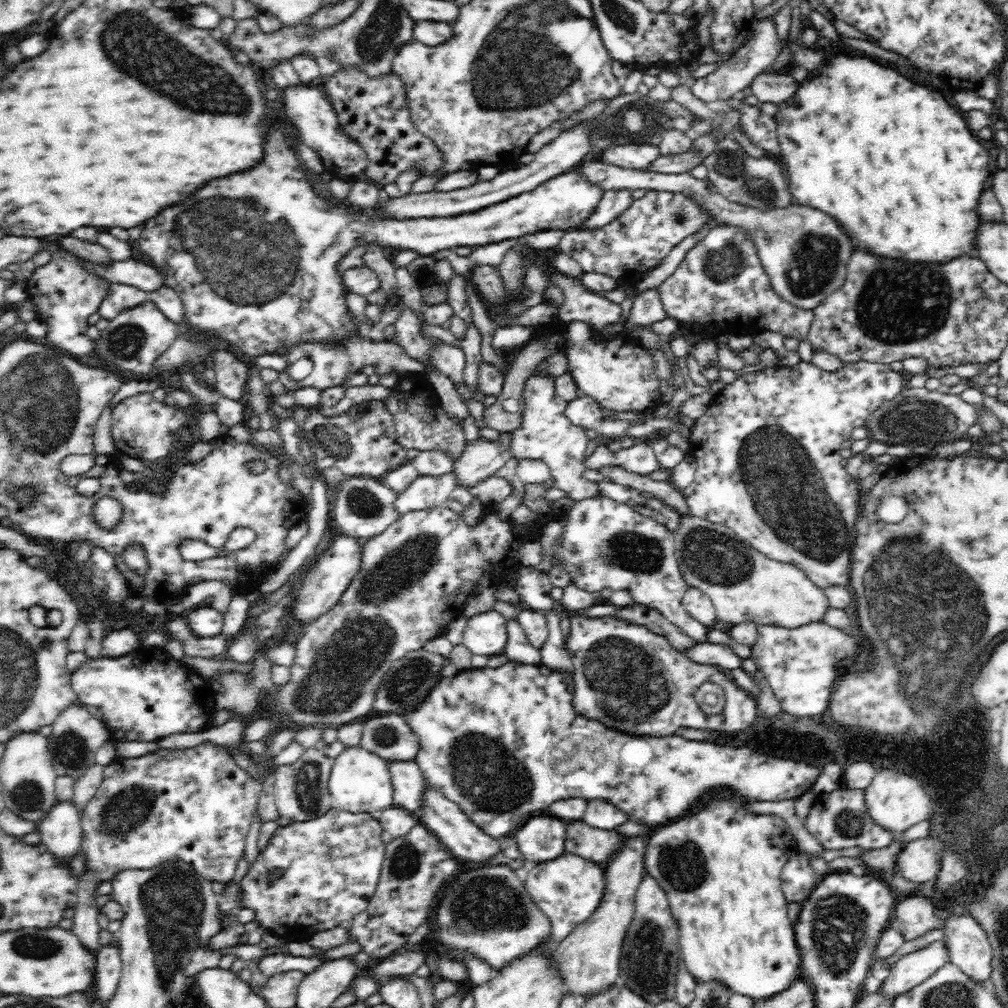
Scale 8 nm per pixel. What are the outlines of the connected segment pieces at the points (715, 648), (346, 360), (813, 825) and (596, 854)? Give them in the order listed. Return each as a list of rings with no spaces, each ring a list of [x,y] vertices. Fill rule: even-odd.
[[[698,643],[686,653],[694,662],[714,665],[726,672],[742,668],[743,660],[734,654],[730,646],[724,644]]]
[[[364,331],[357,337],[348,339],[343,347],[342,345],[308,343],[290,347],[286,355],[288,357],[288,367],[279,372],[278,378],[284,384],[284,388],[292,392],[298,387],[312,387],[323,391],[338,386],[352,372],[360,373],[365,367],[369,366],[374,367],[375,372],[380,376],[389,374],[392,369],[404,374],[404,372],[422,372],[425,368],[418,360],[409,358],[400,345],[386,340],[372,341],[364,335]],[[300,358],[310,358],[314,366],[312,366],[312,372],[306,378],[296,383],[290,377],[288,368],[298,362]]]
[[[840,788],[836,792],[820,793],[816,796],[812,806],[811,815],[803,823],[804,828],[814,838],[815,844],[827,850],[848,850],[848,848],[860,848],[872,851],[882,850],[892,844],[896,837],[890,832],[878,827],[870,815],[866,814],[864,803],[864,791]]]
[[[567,822],[565,853],[577,854],[594,862],[610,862],[624,846],[624,836],[616,831]]]

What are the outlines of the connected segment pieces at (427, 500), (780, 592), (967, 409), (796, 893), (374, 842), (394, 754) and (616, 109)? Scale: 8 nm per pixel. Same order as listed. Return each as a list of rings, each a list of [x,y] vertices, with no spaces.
[[[418,475],[402,492],[397,492],[394,509],[401,515],[413,510],[444,507],[450,492],[456,488],[456,475],[439,477]]]
[[[680,514],[674,546],[682,577],[690,588],[706,594],[720,625],[742,622],[797,628],[812,621],[823,621],[828,600],[808,576],[792,564],[770,560],[727,526],[714,524],[692,514]]]
[[[905,388],[892,400],[877,408],[866,421],[871,440],[888,445],[925,445],[934,446],[938,443],[950,443],[967,438],[967,431],[972,424],[979,421],[979,416],[991,408],[983,402],[968,404],[959,395],[947,395],[940,390],[929,391],[922,388]]]
[[[804,854],[792,855],[781,872],[781,889],[788,902],[805,901],[820,881]]]
[[[331,808],[325,814],[320,814],[312,820],[302,820],[302,822],[288,823],[286,826],[277,827],[274,834],[271,836],[268,845],[254,858],[247,870],[246,874],[242,876],[242,880],[238,882],[238,905],[241,909],[248,909],[254,913],[254,920],[262,926],[265,930],[274,934],[278,938],[284,938],[287,941],[302,942],[302,939],[308,940],[317,932],[322,930],[330,930],[336,926],[346,926],[350,921],[361,912],[364,912],[369,905],[369,900],[377,891],[377,884],[381,875],[382,862],[384,860],[385,844],[381,840],[381,833],[383,832],[380,821],[370,815],[370,813],[346,812],[342,810],[335,810]]]
[[[396,714],[365,721],[359,745],[390,761],[414,761],[421,751],[418,735]]]
[[[639,93],[626,94],[612,99],[608,108],[594,116],[592,120],[580,122],[580,126],[589,130],[587,138],[592,154],[608,150],[610,146],[626,146],[628,144],[652,144],[659,147],[661,142],[660,131],[676,129],[691,132],[691,125],[695,122],[695,115],[675,102],[674,99],[666,99],[664,102],[652,100],[648,95],[642,97]]]

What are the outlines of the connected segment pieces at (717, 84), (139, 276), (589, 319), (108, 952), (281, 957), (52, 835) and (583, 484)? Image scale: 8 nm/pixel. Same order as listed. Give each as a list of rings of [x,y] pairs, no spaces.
[[[772,16],[758,18],[752,25],[750,39],[744,46],[740,46],[730,58],[718,65],[714,72],[694,80],[691,92],[702,103],[714,102],[714,100],[729,101],[737,98],[739,92],[742,93],[744,88],[751,87],[752,81],[773,66],[783,47],[778,43],[778,33],[776,33]]]
[[[126,260],[126,262],[114,262],[110,268],[104,269],[92,262],[84,262],[87,270],[94,270],[94,274],[101,276],[108,282],[119,282],[134,286],[146,292],[158,290],[162,286],[162,275],[158,269],[142,264],[138,260]]]
[[[550,270],[550,284],[560,287],[564,302],[557,309],[557,320],[564,324],[576,321],[589,324],[593,331],[602,331],[611,324],[622,321],[619,304],[589,291],[577,278]]]
[[[104,946],[97,952],[95,985],[97,986],[97,995],[102,1000],[110,1000],[110,997],[120,982],[122,972],[121,949],[118,946]]]
[[[278,953],[262,956],[260,962],[258,962],[258,968],[260,968],[263,976],[270,978],[275,974],[288,971],[300,971],[310,974],[324,962],[324,959],[320,962],[318,957],[302,957]]]
[[[72,798],[57,800],[48,814],[39,820],[38,830],[41,842],[62,866],[80,851],[83,838],[81,814]]]
[[[526,377],[522,394],[523,420],[522,424],[511,432],[511,456],[514,458],[542,460],[550,469],[555,488],[560,488],[572,500],[584,500],[599,494],[597,483],[586,480],[582,475],[585,468],[586,448],[589,442],[585,429],[572,424],[565,415],[566,400],[554,391],[554,377]]]

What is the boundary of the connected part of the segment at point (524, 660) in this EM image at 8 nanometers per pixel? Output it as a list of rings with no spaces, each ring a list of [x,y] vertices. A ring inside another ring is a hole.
[[[517,620],[507,622],[508,640],[503,654],[509,660],[516,660],[522,664],[541,664],[541,652],[530,644],[524,629]]]

